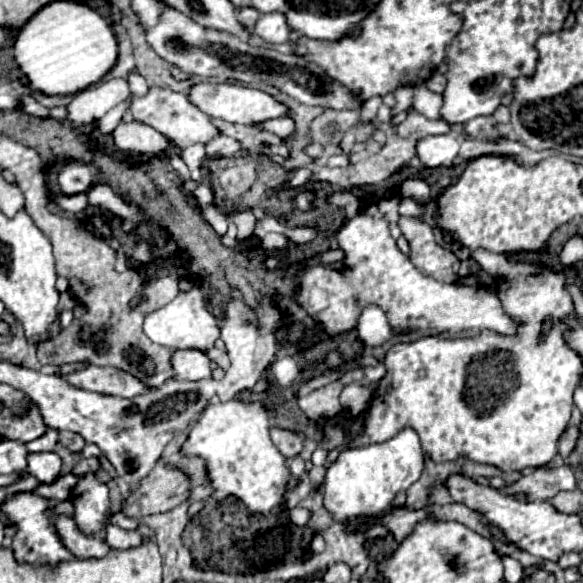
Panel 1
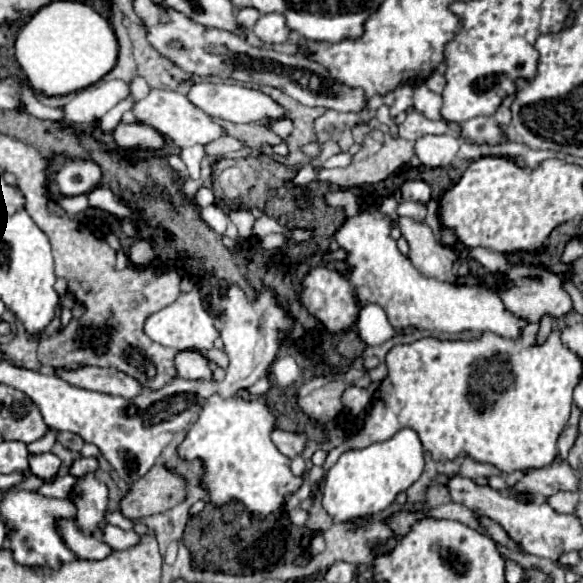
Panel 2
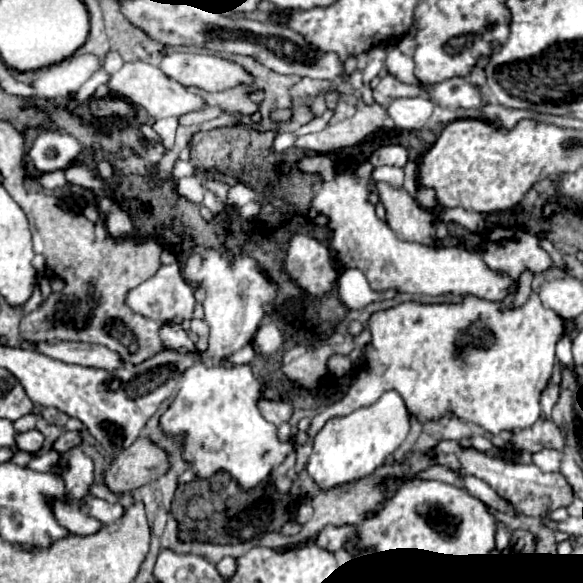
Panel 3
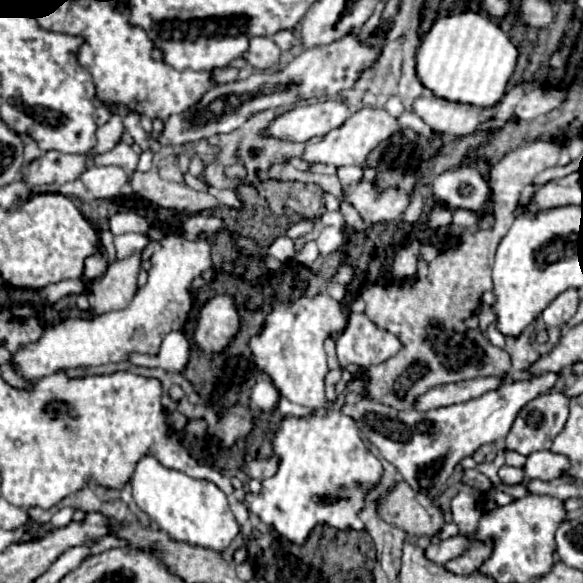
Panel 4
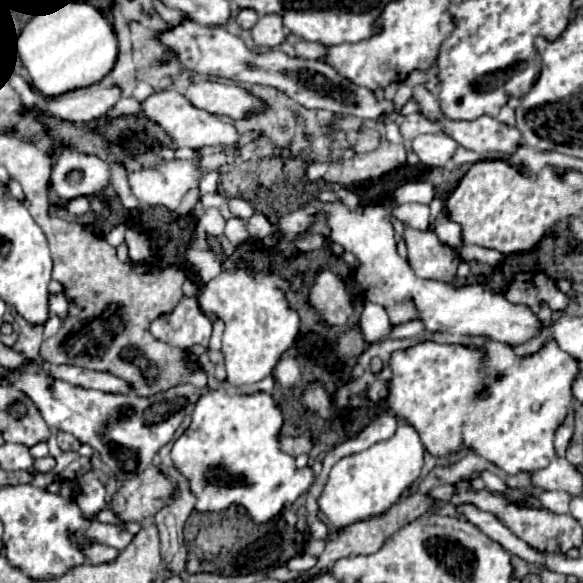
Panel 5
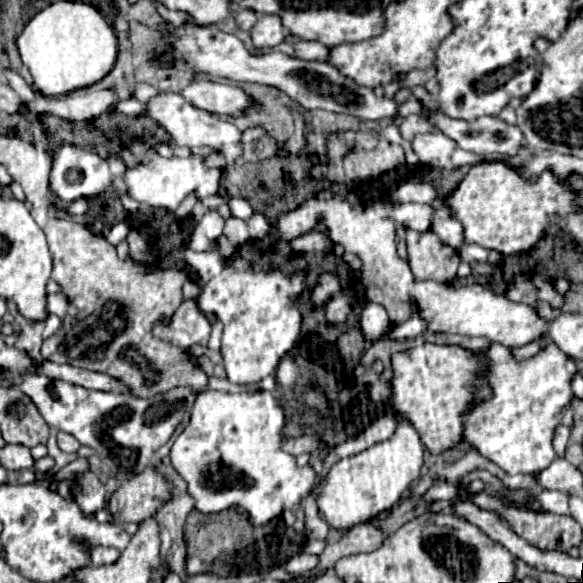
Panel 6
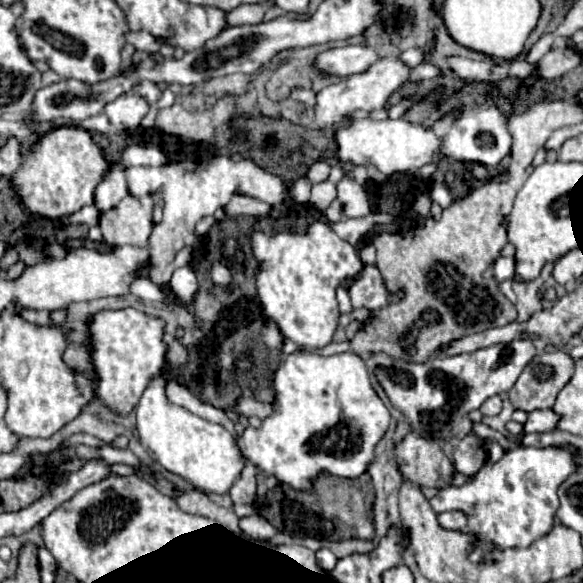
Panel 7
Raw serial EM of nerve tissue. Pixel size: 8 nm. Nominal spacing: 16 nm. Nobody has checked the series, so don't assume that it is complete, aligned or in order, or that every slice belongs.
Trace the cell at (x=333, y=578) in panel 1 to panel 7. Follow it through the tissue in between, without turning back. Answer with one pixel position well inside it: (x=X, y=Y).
(x=121, y=532)

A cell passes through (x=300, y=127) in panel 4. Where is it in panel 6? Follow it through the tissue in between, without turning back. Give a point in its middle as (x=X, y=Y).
(x=215, y=98)

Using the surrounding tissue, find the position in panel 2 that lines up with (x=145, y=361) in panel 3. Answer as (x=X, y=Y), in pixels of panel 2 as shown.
(x=162, y=389)

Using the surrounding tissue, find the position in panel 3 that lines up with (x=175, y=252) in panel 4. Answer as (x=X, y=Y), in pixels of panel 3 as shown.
(x=344, y=189)

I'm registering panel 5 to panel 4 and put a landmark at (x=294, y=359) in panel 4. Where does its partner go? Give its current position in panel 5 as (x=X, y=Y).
(x=254, y=337)

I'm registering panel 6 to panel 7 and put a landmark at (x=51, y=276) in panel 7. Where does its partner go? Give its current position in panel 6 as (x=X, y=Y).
(x=507, y=313)

